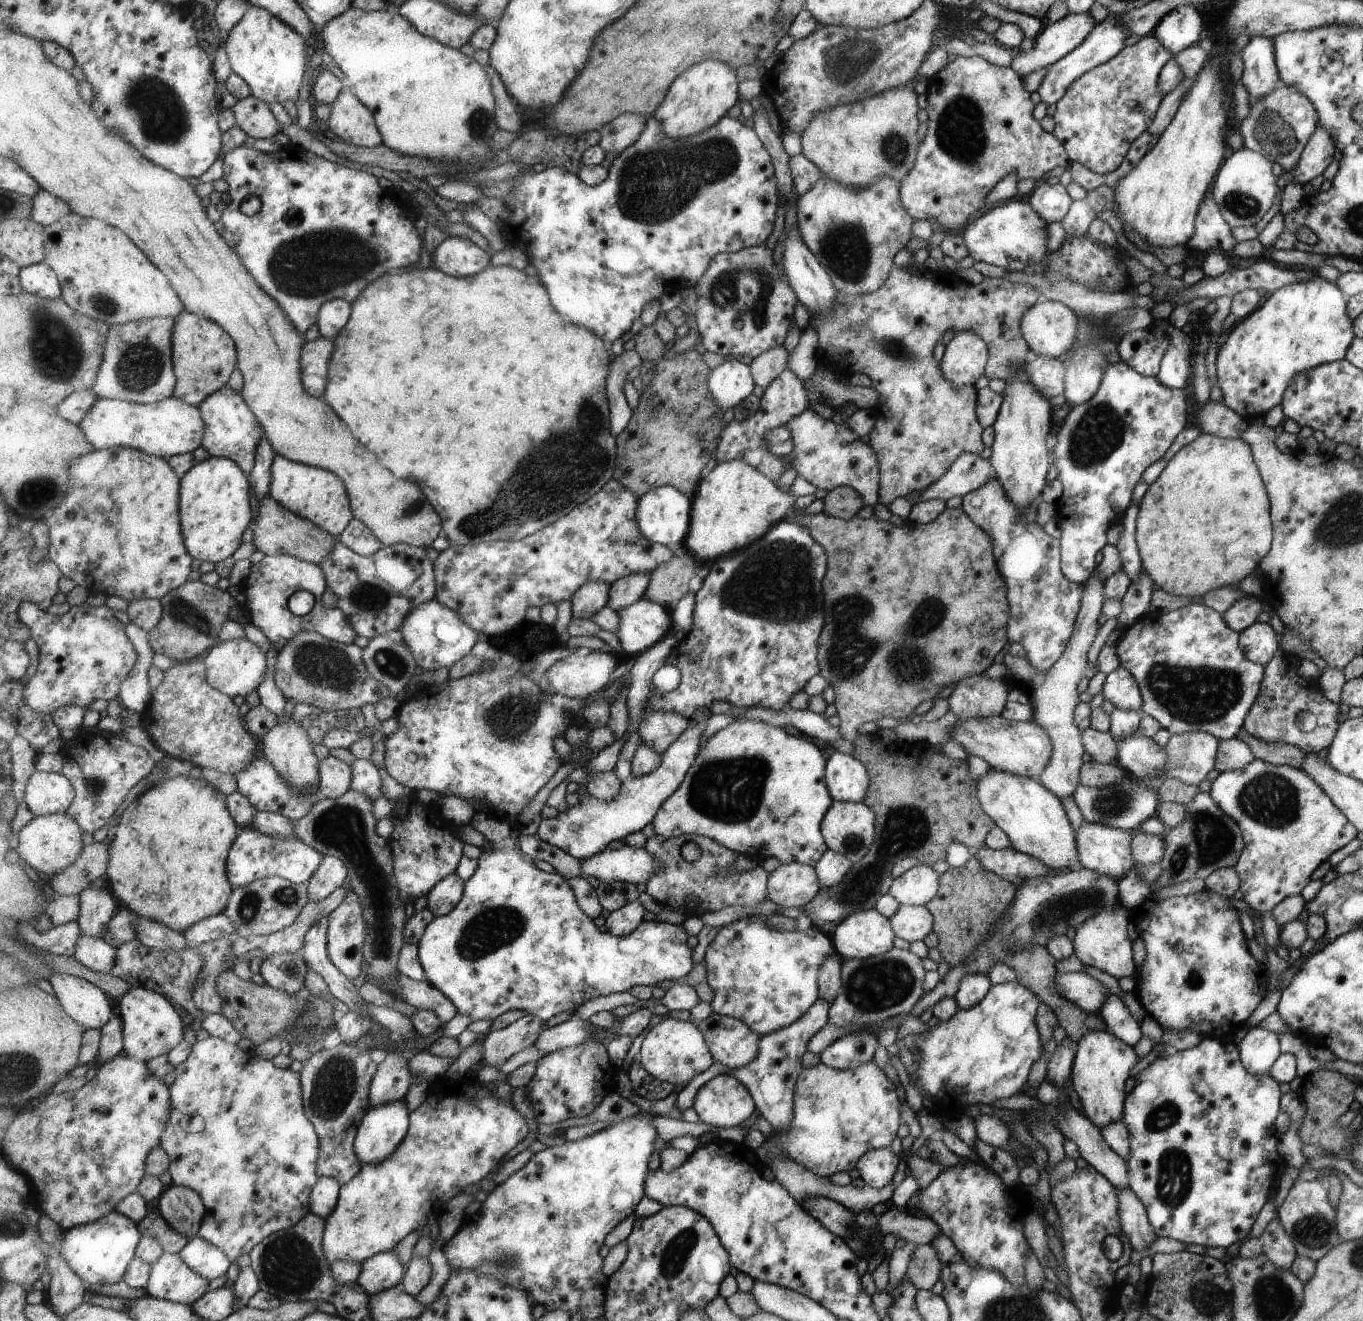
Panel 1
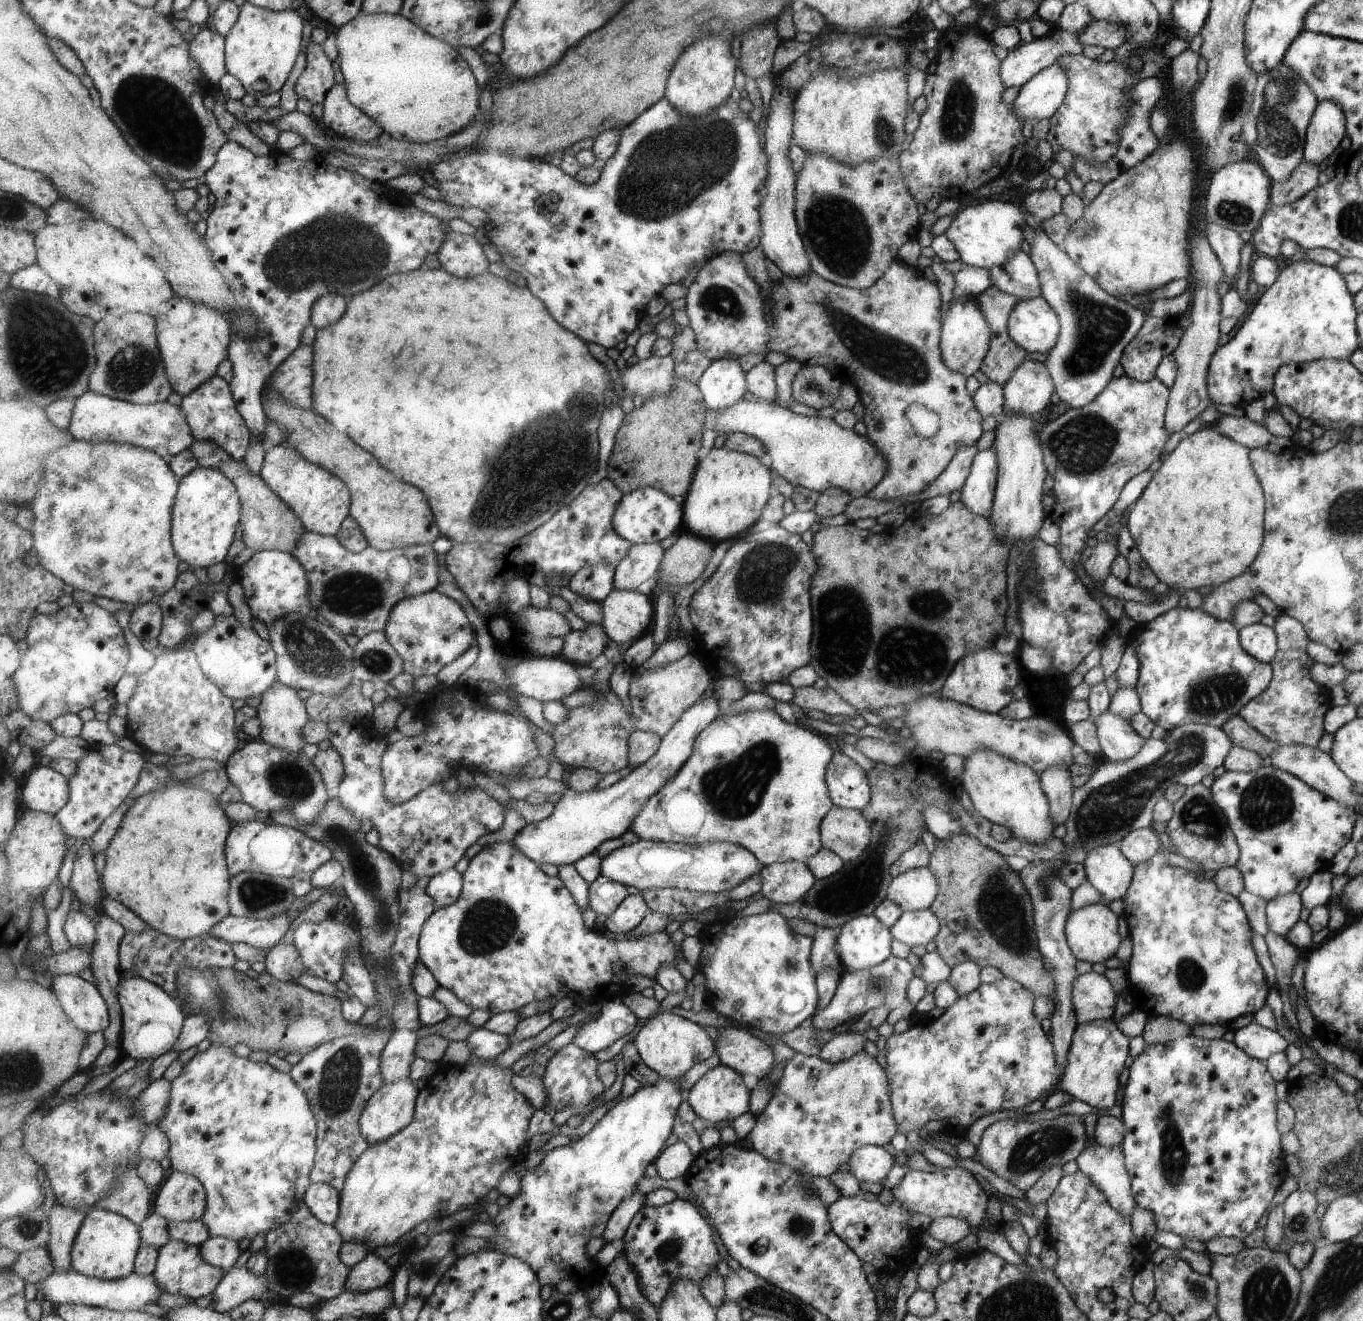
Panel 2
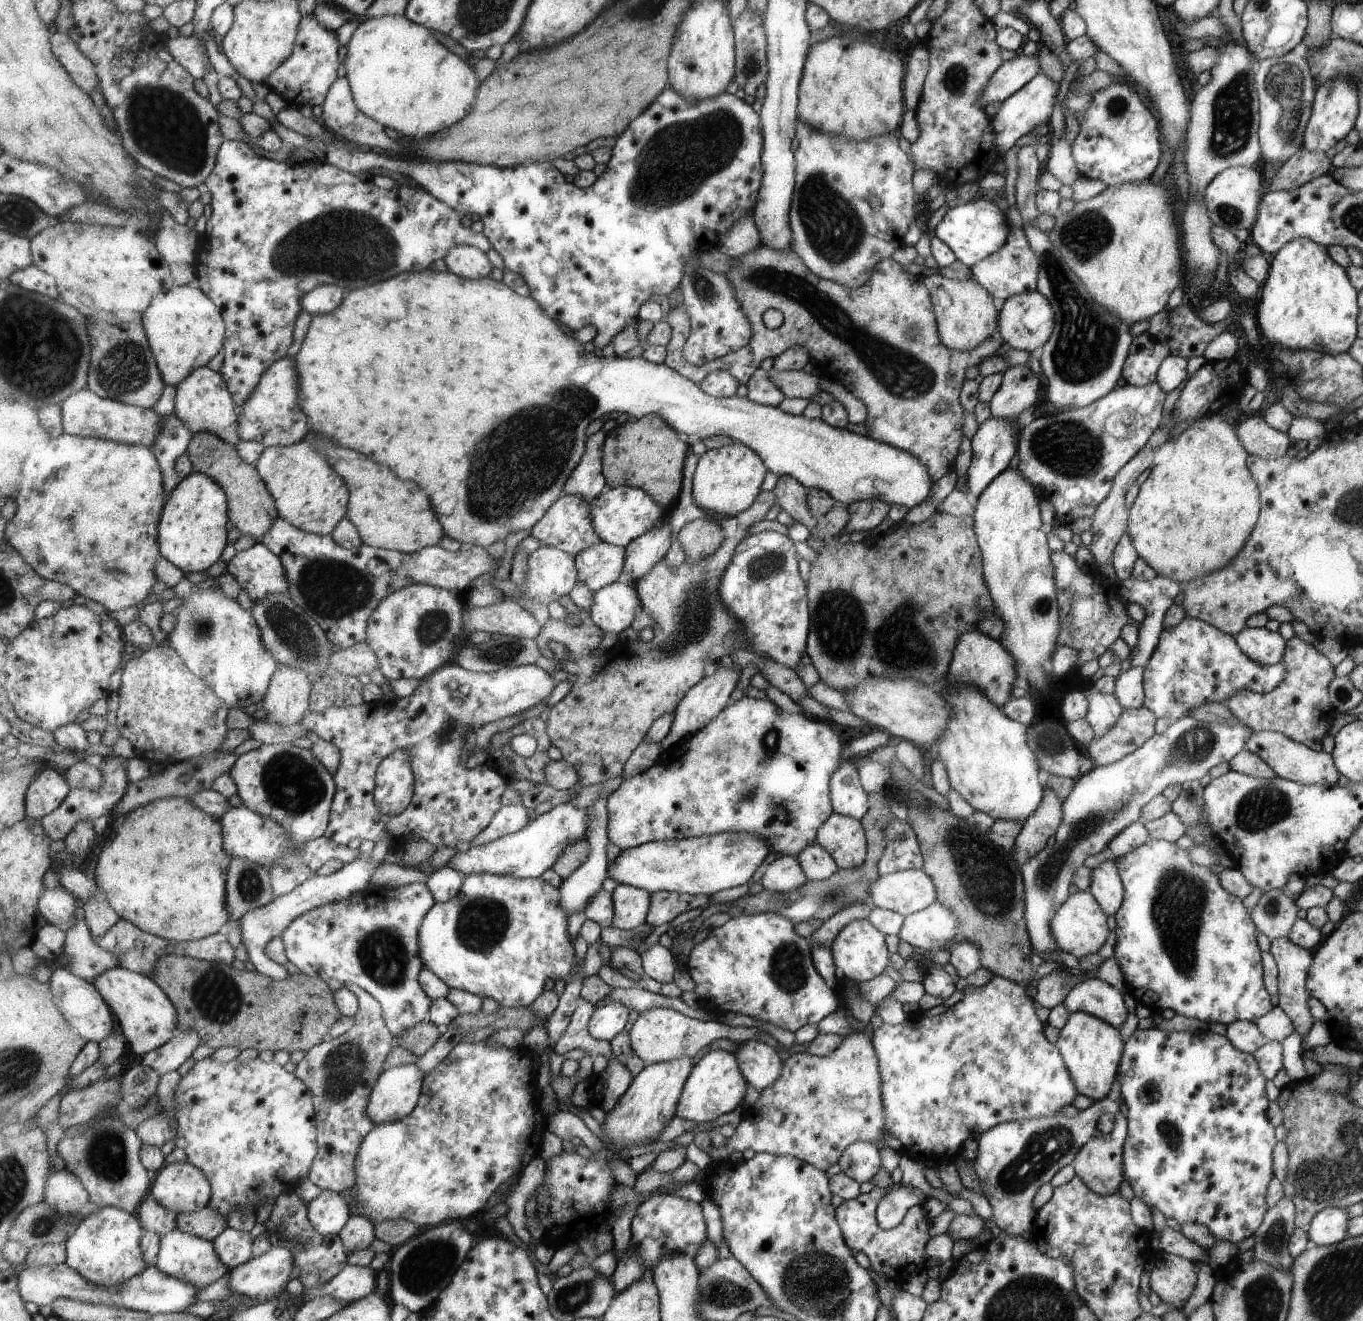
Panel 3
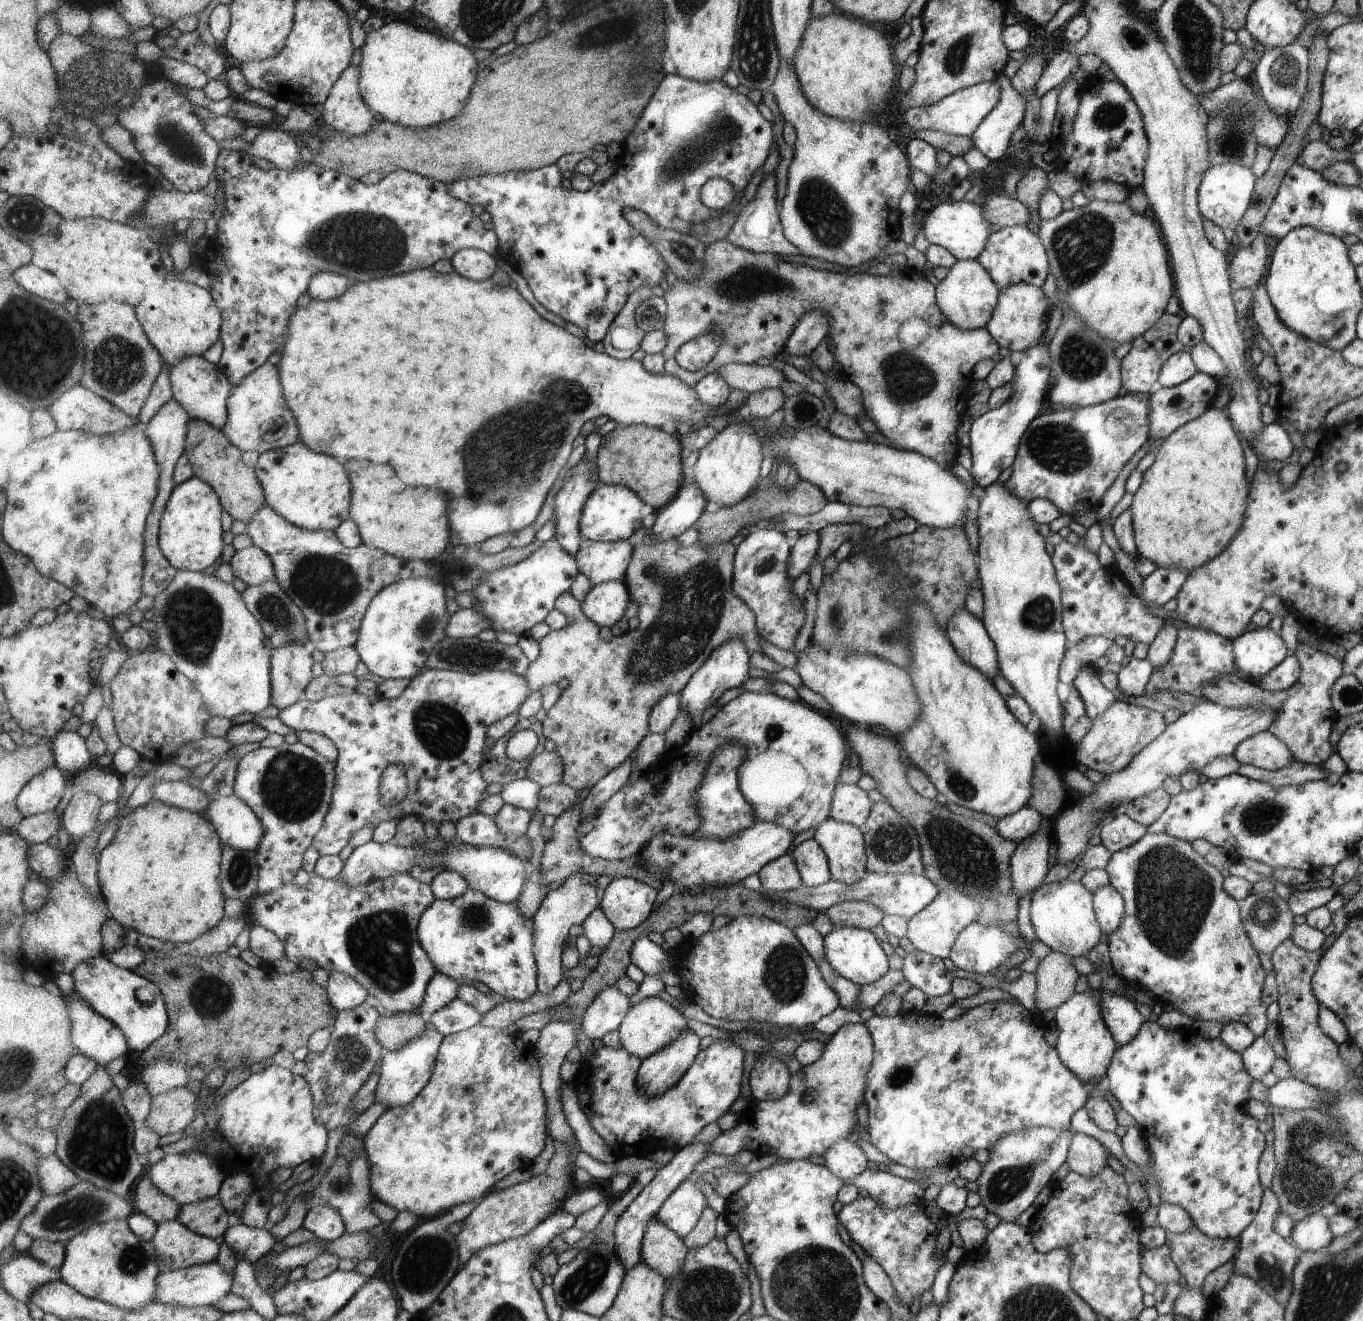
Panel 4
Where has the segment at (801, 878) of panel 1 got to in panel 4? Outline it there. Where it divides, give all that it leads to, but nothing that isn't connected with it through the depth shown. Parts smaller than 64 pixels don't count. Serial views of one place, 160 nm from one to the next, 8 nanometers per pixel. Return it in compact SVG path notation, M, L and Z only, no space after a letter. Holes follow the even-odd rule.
M783 855L766 864L759 874L762 888L767 892L787 892L803 885L800 872L791 855Z

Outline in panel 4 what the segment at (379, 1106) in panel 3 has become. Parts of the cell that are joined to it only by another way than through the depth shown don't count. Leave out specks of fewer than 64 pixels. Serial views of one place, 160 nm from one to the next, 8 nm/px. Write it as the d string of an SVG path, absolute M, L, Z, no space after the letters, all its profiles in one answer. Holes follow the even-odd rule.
M435 1028L409 1041L409 1044L398 1051L384 1051L380 1081L376 1088L377 1101L385 1103L387 1108L405 1106L413 1102L415 1097L419 1096L419 1093L430 1083L444 1038L445 1035Z

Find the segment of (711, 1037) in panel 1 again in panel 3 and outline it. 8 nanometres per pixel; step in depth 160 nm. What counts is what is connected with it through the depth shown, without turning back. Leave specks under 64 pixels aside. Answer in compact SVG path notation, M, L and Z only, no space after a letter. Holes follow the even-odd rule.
M756 1040L737 1045L738 1050L733 1054L738 1058L742 1073L746 1076L748 1084L760 1091L764 1091L782 1075L785 1057L777 1048Z

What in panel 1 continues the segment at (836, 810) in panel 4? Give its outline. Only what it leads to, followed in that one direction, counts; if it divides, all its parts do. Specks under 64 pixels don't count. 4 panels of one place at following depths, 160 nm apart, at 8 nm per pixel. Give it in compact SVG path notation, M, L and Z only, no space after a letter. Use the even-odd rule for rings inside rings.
M835 751L826 764L826 786L833 801L862 802L871 778L865 766L849 754Z

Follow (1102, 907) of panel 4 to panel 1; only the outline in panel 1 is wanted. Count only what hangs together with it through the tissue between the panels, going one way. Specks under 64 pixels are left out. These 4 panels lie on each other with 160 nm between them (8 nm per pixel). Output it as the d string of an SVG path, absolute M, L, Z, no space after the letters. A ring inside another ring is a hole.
M1082 822L1074 836L1077 838L1077 864L1082 868L1103 874L1119 885L1123 876L1135 867L1130 854L1132 833Z

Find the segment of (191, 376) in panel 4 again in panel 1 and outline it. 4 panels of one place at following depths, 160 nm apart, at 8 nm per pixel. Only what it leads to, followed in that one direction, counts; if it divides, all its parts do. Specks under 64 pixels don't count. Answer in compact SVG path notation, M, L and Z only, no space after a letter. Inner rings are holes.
M228 385L223 386L221 390L207 396L197 408L201 410L201 416L205 422L205 438L203 438L202 446L205 446L213 457L225 457L237 462L249 476L254 471L257 444L263 436L264 429L244 400L242 392L237 392Z

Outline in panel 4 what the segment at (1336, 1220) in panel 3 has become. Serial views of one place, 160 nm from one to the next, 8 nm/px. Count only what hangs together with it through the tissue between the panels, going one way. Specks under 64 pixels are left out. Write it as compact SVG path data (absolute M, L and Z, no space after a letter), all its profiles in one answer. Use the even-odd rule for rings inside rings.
M1317 1212L1294 1223L1288 1240L1293 1241L1302 1251L1314 1251L1325 1250L1333 1237L1328 1227L1328 1218Z

